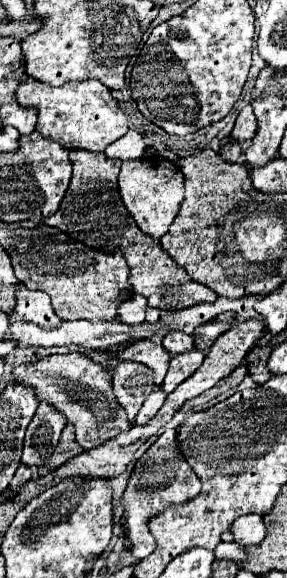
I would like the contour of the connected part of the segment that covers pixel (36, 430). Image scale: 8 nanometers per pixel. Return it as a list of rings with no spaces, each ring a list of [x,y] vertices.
[[[39,403],[35,417],[31,419],[23,445],[23,463],[29,467],[41,467],[49,461],[51,451],[57,447],[65,417],[49,403]]]

